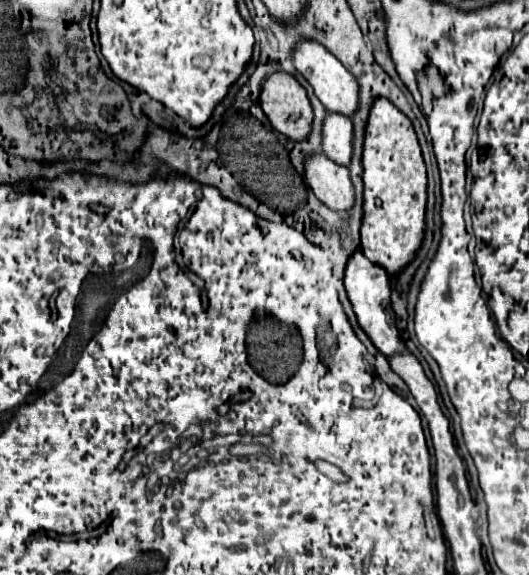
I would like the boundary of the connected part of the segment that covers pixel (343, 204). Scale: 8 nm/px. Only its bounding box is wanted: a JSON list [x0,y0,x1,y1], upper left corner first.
[305,154,355,212]

